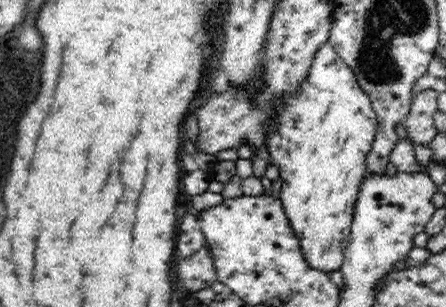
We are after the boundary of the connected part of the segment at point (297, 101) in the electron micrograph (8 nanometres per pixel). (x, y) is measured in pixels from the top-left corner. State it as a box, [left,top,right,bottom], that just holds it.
[264,40,378,275]

